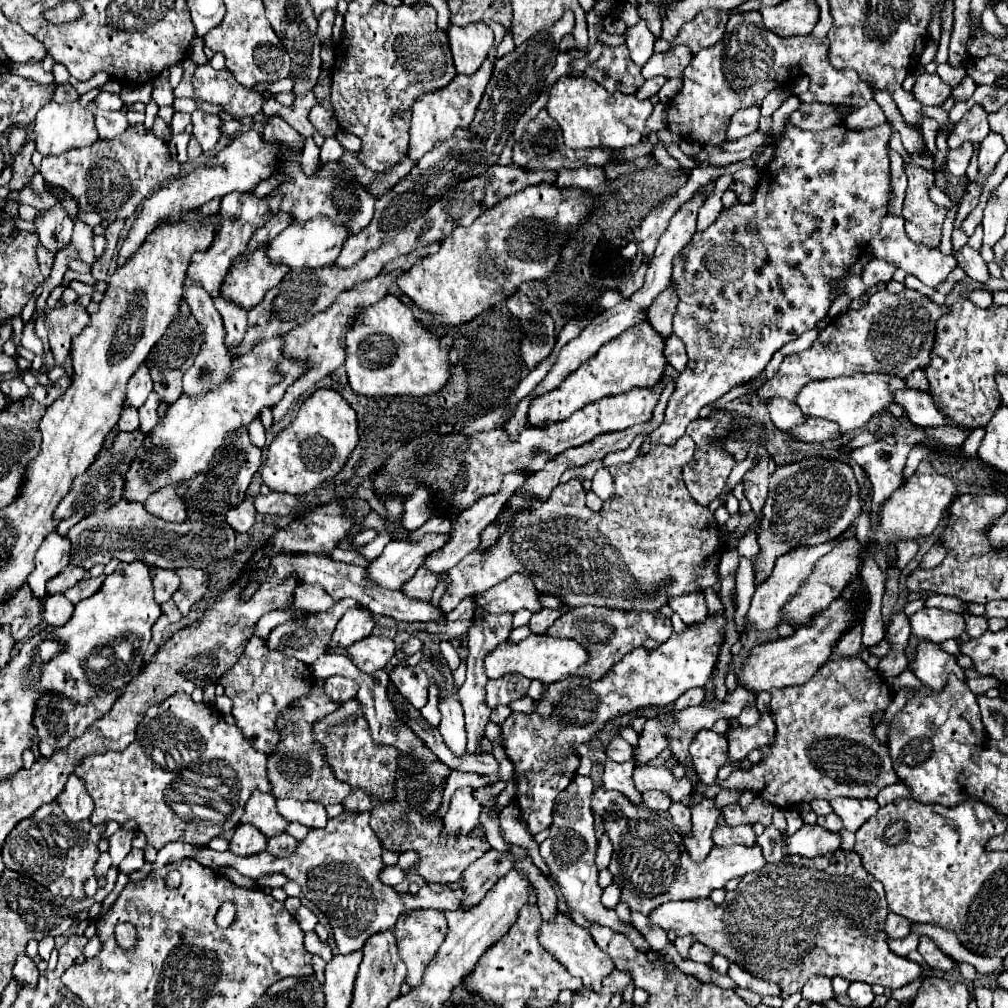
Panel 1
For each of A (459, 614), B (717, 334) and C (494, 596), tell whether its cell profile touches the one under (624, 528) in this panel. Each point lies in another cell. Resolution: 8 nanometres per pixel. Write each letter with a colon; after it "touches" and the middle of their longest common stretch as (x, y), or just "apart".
A: touches (457, 603)
B: touches (664, 444)
C: touches (509, 576)

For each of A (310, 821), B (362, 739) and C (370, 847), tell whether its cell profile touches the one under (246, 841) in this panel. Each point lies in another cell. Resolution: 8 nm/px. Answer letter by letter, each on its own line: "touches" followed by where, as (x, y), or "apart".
A: apart
B: apart
C: touches (245, 856)

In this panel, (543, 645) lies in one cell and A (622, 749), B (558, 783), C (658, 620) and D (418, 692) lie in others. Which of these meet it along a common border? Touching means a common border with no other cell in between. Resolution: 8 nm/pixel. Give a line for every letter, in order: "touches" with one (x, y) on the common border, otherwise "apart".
A: apart
B: touches (559, 680)
C: touches (573, 640)
D: apart

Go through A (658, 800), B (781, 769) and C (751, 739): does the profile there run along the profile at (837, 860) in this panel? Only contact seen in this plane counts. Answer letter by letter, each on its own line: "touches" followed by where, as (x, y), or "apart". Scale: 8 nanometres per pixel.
A: apart
B: apart
C: apart

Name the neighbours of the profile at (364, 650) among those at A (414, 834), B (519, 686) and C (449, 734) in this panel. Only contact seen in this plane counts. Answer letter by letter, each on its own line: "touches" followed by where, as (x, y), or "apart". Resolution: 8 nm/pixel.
A: touches (359, 669)
B: apart
C: apart

